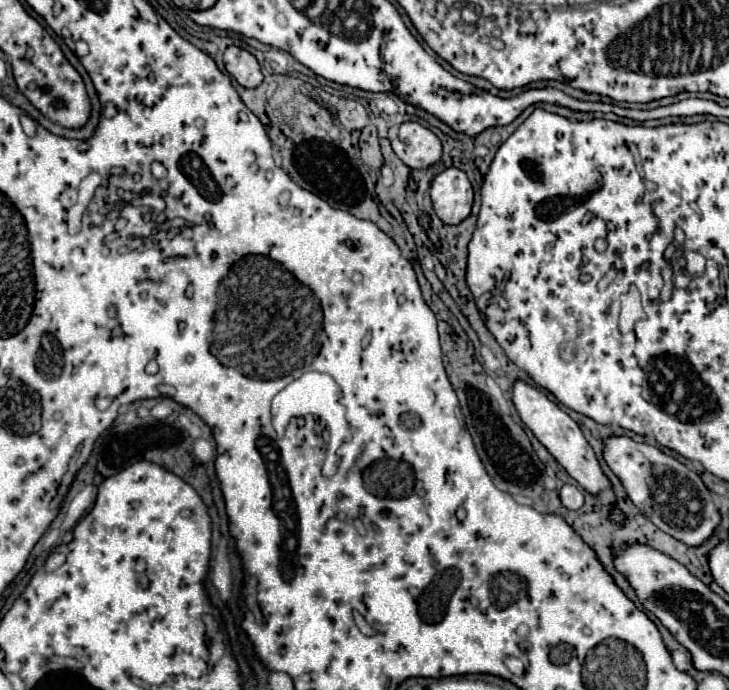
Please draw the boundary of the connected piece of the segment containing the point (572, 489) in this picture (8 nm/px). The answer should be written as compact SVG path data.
M563 485L561 491L559 491L559 495L561 495L561 501L563 501L563 505L567 509L581 509L581 505L583 505L583 493L575 485Z

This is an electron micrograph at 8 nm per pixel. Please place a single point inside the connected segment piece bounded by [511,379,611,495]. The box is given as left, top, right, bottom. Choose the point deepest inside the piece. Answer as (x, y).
(561, 436)

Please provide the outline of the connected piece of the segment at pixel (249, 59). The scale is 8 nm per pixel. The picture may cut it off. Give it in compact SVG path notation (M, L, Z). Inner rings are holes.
M227 47L223 53L223 61L225 61L227 73L235 77L241 87L255 89L263 83L261 67L249 51L239 49L239 47Z

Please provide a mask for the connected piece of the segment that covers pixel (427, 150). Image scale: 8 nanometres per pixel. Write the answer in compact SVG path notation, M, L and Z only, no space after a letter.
M403 123L397 139L391 141L395 155L411 169L427 169L441 155L441 141L419 123Z

